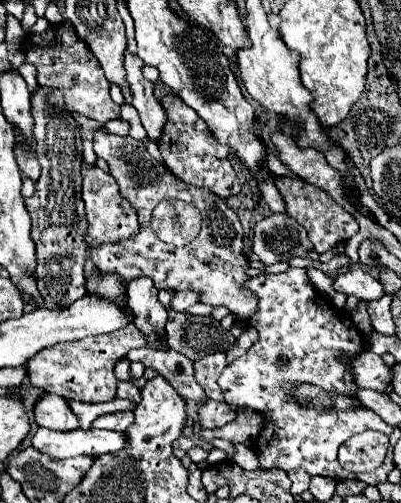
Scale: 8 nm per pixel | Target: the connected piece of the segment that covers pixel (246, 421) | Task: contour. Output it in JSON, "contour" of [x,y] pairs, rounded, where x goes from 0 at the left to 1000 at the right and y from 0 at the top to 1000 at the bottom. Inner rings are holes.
{"contour":[[[599,809],[589,817],[589,833],[579,841],[559,845],[554,853],[504,861],[504,869],[514,877],[524,877],[534,869],[554,869],[554,873],[569,873],[579,881],[628,885],[633,873],[643,869],[643,861],[653,857],[653,849],[658,849],[658,829],[643,817],[618,813],[618,809]]]}

